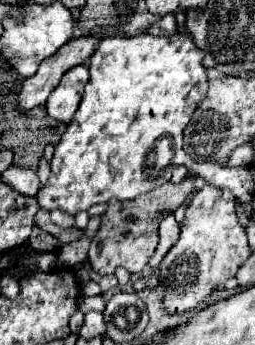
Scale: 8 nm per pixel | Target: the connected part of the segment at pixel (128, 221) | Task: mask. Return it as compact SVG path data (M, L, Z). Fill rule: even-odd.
M187 178L183 180L181 184L171 184L171 182L165 182L163 186L143 194L143 196L137 196L137 200L131 200L131 202L109 202L109 210L101 216L103 218L103 224L101 224L101 230L95 234L93 242L91 242L91 248L89 248L89 264L91 268L99 274L99 276L107 276L107 274L115 274L115 270L119 266L127 268L131 274L139 274L149 258L153 256L155 252L155 246L157 246L157 228L159 228L159 222L163 220L163 216L171 214L177 206L181 206L191 188L193 188L193 178Z

